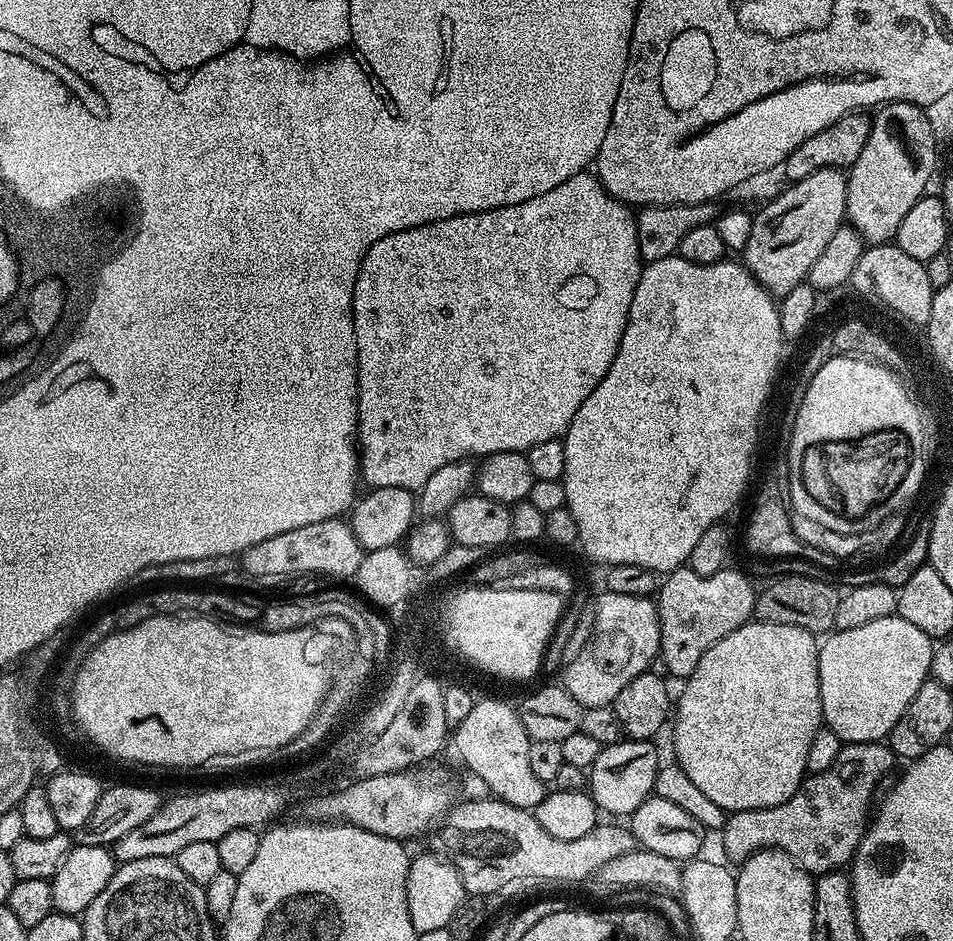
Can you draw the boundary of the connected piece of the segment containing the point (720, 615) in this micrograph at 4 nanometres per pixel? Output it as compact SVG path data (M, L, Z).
M681 566L663 577L655 602L660 623L659 656L666 660L669 677L687 678L694 670L694 666L698 666L698 662L702 662L702 654L706 654L706 650L710 650L710 646L714 646L714 642L726 638L726 634L738 630L743 624L747 624L753 619L758 595L757 585L752 585L742 573L735 572L734 568L729 566L713 576L703 576L694 574L692 568Z

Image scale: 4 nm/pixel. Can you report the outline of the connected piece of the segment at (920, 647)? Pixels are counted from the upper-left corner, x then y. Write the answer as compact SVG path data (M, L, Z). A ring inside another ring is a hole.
M898 615L878 618L878 622L866 622L854 630L836 630L820 644L820 701L824 711L823 723L844 744L875 744L892 733L898 718L906 714L906 706L914 702L914 694L929 679L932 671L933 637L922 634L918 626L906 622Z

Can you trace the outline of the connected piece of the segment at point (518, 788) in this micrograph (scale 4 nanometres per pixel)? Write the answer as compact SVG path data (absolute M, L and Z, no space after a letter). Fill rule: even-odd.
M480 700L473 703L470 714L455 725L456 752L468 772L478 774L486 782L489 793L510 806L534 810L546 795L546 785L534 778L530 770L530 746L526 730L520 721L519 711L504 700Z

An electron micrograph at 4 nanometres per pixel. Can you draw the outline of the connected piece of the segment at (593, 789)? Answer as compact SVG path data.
M621 738L616 744L601 747L590 769L590 795L601 813L609 812L612 818L631 817L632 812L653 795L654 778L662 763L654 745L652 740Z

